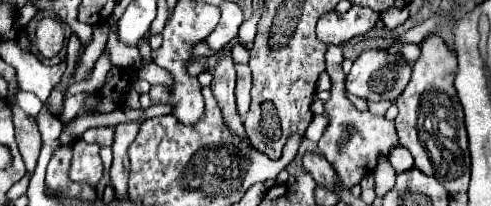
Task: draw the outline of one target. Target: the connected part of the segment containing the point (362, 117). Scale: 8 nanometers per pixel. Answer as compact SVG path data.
M329 45L325 57L327 57L327 69L325 71L331 77L331 97L325 103L325 113L327 113L329 123L327 123L327 129L325 129L323 137L319 139L319 151L337 169L337 173L341 177L341 185L353 187L367 173L371 173L377 167L377 157L381 153L387 155L389 149L399 143L399 139L397 139L393 121L387 121L385 117L373 115L373 113L361 113L347 99L345 73L341 69L341 63L343 63L341 45Z

